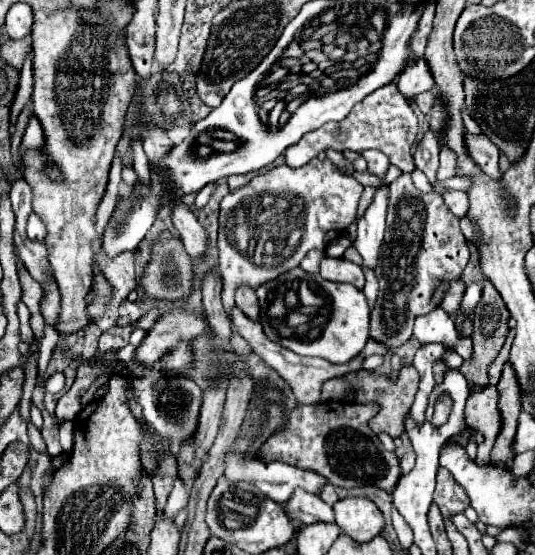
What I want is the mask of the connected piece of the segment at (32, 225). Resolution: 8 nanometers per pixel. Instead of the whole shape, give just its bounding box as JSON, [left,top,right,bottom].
[26,212,45,242]

